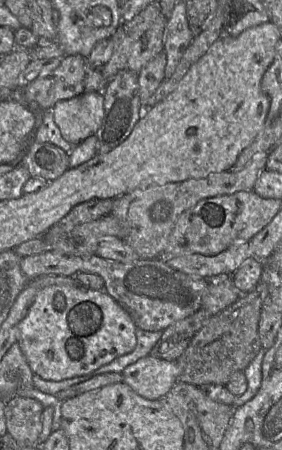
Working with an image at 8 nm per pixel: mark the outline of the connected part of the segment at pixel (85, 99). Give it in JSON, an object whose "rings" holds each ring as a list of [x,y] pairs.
{"rings":[[[88,92],[53,106],[54,121],[62,137],[73,145],[96,135],[104,118],[103,92]]]}

